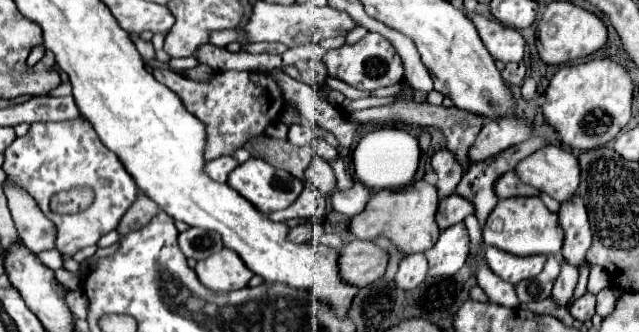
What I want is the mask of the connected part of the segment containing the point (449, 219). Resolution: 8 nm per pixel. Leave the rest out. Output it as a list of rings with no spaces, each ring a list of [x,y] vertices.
[[[454,193],[454,195],[450,195],[438,203],[436,223],[440,229],[448,229],[448,227],[464,221],[464,217],[472,215],[472,213],[474,213],[472,203],[468,203],[466,199],[462,199],[460,195]]]

